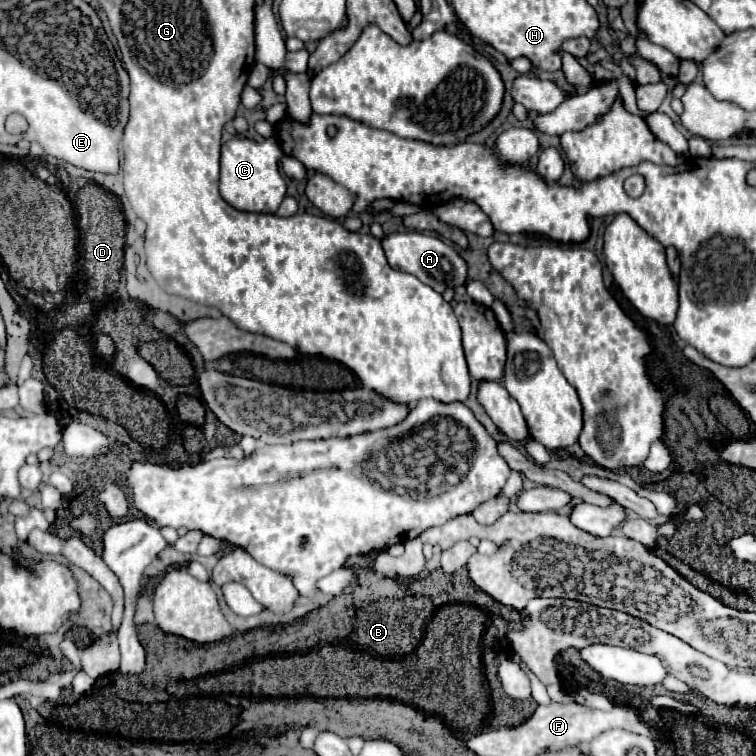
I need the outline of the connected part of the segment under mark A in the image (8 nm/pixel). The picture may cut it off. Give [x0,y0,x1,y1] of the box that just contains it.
[381,231,467,293]

